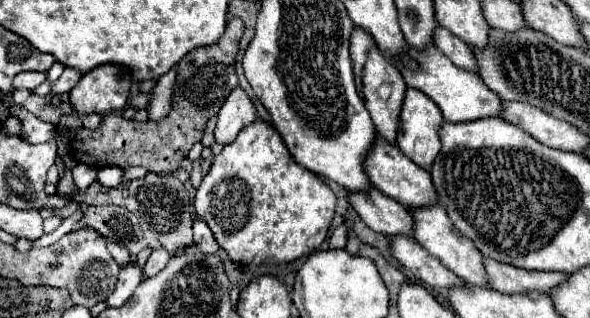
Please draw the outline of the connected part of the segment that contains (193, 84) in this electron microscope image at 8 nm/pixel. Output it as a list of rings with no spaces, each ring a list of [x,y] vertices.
[[[232,16],[226,24],[226,32],[212,46],[202,46],[192,50],[178,62],[176,88],[172,94],[172,110],[166,118],[158,122],[136,122],[126,120],[122,114],[106,114],[96,130],[80,128],[72,142],[72,156],[78,162],[90,166],[142,166],[150,172],[172,172],[186,158],[194,142],[202,140],[206,122],[218,114],[224,98],[238,86],[238,76],[234,72],[234,60],[238,54],[238,42],[244,32],[244,22]]]

